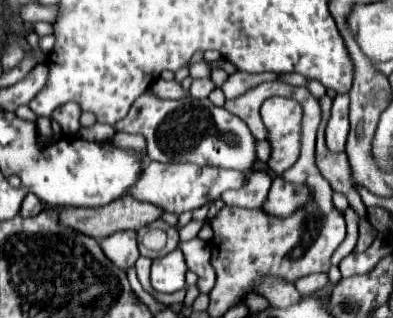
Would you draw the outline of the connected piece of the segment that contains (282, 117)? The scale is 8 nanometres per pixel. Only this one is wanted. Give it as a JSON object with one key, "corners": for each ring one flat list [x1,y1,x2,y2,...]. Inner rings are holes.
{"corners":[[268,98,262,104,262,122,272,148,268,166,276,174,284,174,300,156,302,106,290,98]]}

